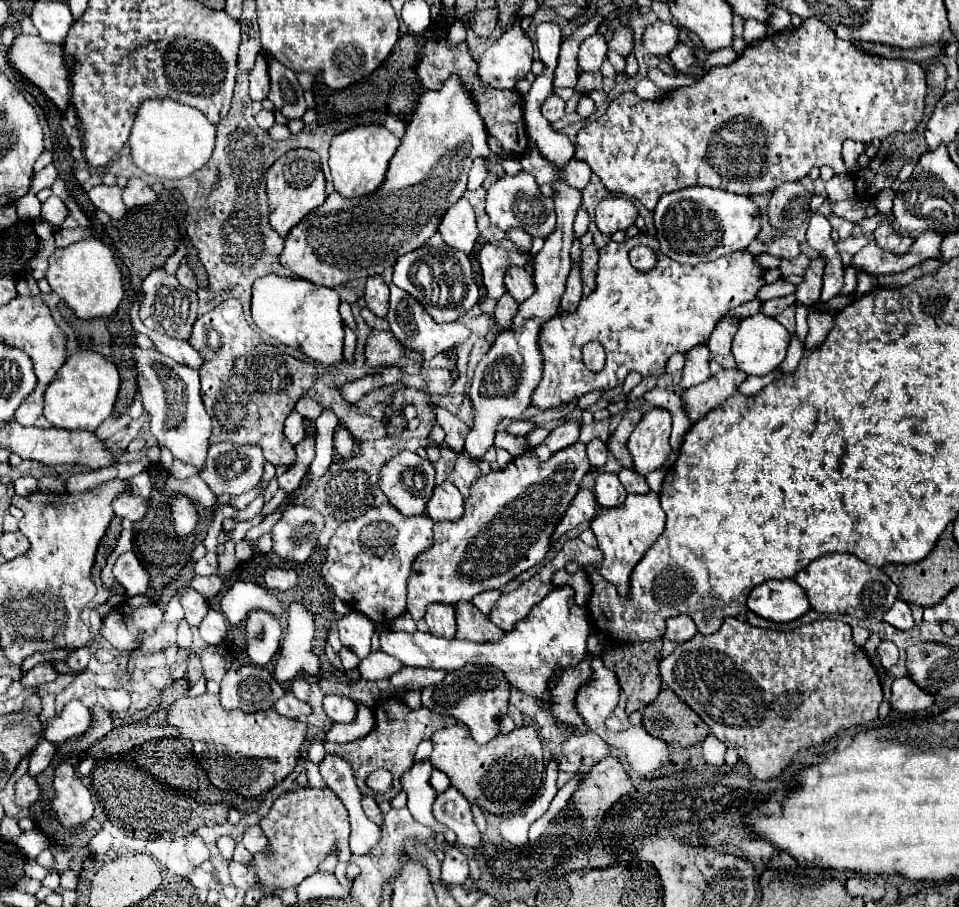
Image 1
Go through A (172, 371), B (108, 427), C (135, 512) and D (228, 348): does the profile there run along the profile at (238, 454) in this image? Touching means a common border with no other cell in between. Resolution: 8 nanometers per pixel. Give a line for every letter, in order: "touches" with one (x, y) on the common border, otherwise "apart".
A: touches (206, 459)
B: apart
C: apart
D: touches (243, 443)

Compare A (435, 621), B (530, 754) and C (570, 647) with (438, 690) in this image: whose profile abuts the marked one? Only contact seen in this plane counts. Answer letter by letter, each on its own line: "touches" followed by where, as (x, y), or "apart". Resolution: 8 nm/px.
A: apart
B: touches (472, 736)
C: touches (486, 664)

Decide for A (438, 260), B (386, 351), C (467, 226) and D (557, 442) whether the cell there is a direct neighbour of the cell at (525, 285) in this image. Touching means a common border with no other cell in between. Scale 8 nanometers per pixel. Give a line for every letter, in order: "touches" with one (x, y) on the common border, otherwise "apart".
A: apart
B: apart
C: apart
D: apart

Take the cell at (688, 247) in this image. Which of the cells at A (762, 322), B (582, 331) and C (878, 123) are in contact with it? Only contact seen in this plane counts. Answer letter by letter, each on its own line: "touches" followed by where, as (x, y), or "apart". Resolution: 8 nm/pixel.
A: apart
B: touches (692, 264)
C: touches (701, 185)

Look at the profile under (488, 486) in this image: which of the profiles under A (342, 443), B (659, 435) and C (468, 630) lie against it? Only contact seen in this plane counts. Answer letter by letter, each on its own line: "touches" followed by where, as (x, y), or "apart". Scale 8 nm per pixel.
A: apart
B: apart
C: touches (463, 601)

